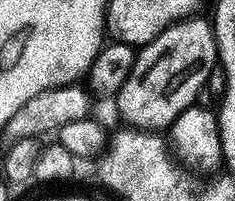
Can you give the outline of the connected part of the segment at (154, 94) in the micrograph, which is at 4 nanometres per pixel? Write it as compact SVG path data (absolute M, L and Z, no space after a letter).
M190 17L183 19L179 23L173 23L163 33L159 33L159 37L152 39L150 43L145 44L136 52L137 60L135 65L131 67L131 77L127 77L127 81L123 85L123 89L117 92L115 102L117 102L117 111L125 118L124 122L130 127L138 129L165 129L170 126L169 117L179 117L177 109L187 110L188 107L194 106L198 102L197 94L206 90L207 84L210 82L211 76L206 71L197 71L193 73L183 85L181 89L173 95L173 99L167 105L167 93L163 93L163 75L151 75L151 65L157 61L157 57L163 53L163 47L175 47L175 31L207 31L213 29L213 24L208 18L197 19L198 17Z

